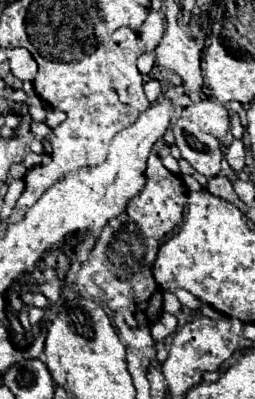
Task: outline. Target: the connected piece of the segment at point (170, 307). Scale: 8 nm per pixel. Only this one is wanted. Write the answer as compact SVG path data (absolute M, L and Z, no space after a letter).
M164 290L164 292L162 292L162 310L164 310L164 312L174 314L178 308L180 308L180 302L176 300L176 296L174 296L172 292Z

